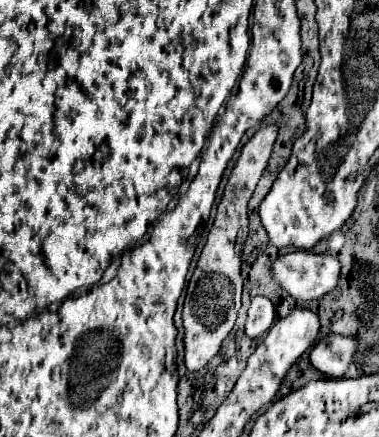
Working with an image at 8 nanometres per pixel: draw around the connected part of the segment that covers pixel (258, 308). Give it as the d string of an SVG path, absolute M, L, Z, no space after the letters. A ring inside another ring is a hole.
M254 297L248 309L248 319L244 325L244 335L258 341L264 337L264 333L272 327L274 319L274 305L266 297Z

